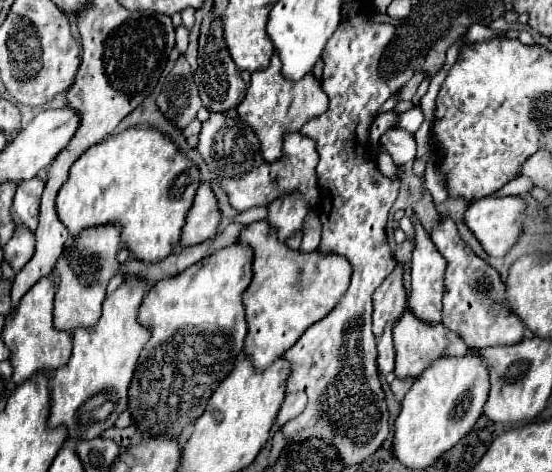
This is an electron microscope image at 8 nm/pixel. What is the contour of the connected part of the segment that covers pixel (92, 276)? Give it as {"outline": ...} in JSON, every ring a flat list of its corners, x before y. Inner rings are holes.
{"outline":[[116,224,88,228,74,242,74,250,64,250,54,268,60,276,60,286,54,300,54,328,62,332,90,328,100,320,106,286,118,268,116,252,120,250,120,228]]}

